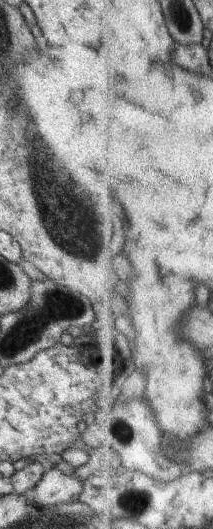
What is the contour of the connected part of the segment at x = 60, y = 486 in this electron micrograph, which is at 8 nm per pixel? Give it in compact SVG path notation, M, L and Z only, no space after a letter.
M55 466L27 494L28 504L33 507L59 507L75 503L81 495L82 482L74 474L74 470Z

